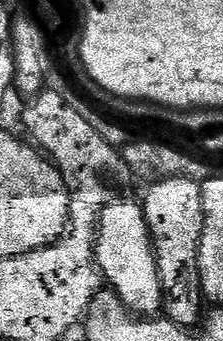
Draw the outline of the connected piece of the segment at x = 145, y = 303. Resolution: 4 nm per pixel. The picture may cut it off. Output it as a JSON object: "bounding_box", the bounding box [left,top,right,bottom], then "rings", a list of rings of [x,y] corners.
{"bounding_box":[95,199,164,318],"rings":[[[112,199],[111,203],[104,208],[103,214],[99,219],[99,230],[95,237],[95,263],[104,281],[109,283],[110,291],[116,292],[121,298],[121,302],[134,312],[135,315],[144,318],[151,318],[160,311],[164,303],[163,286],[159,279],[159,271],[155,265],[155,250],[151,247],[151,231],[147,229],[147,220],[143,216],[142,203],[131,200]]]}

